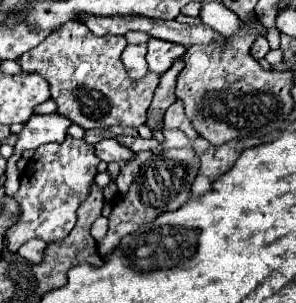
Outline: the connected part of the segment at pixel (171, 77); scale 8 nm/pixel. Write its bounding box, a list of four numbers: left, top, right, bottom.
[147,58,183,128]

